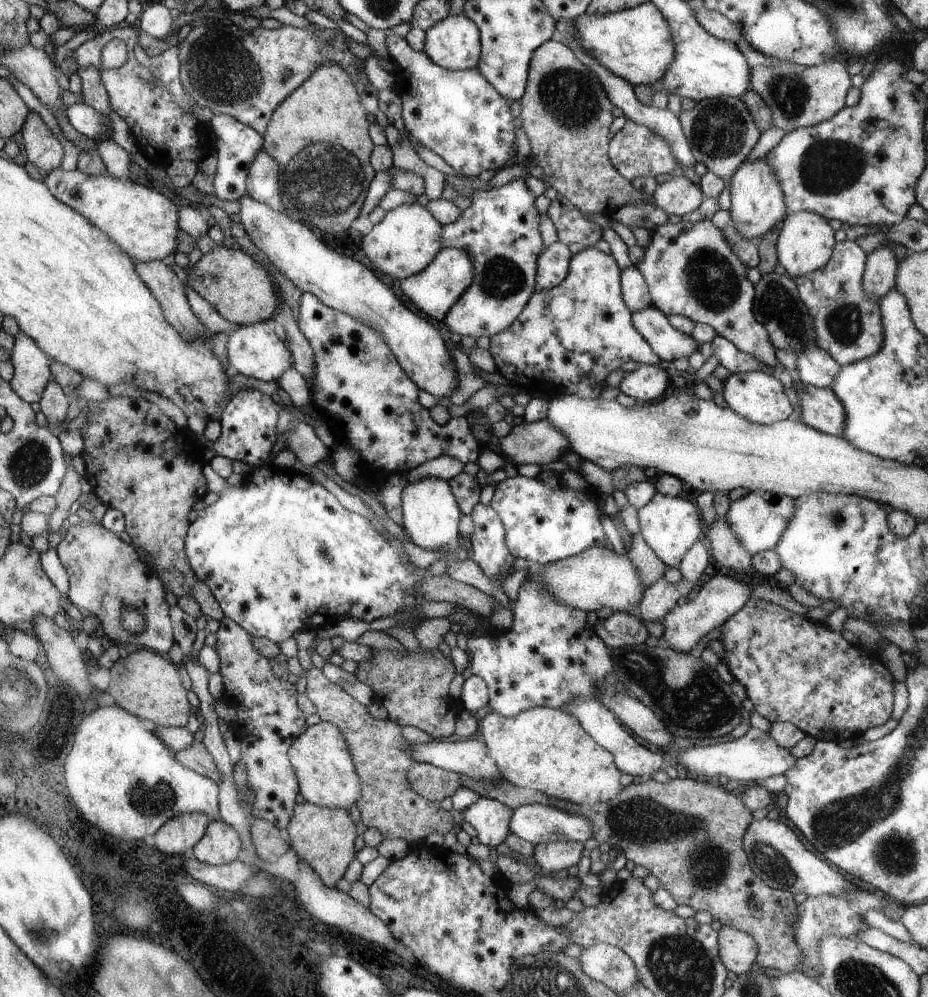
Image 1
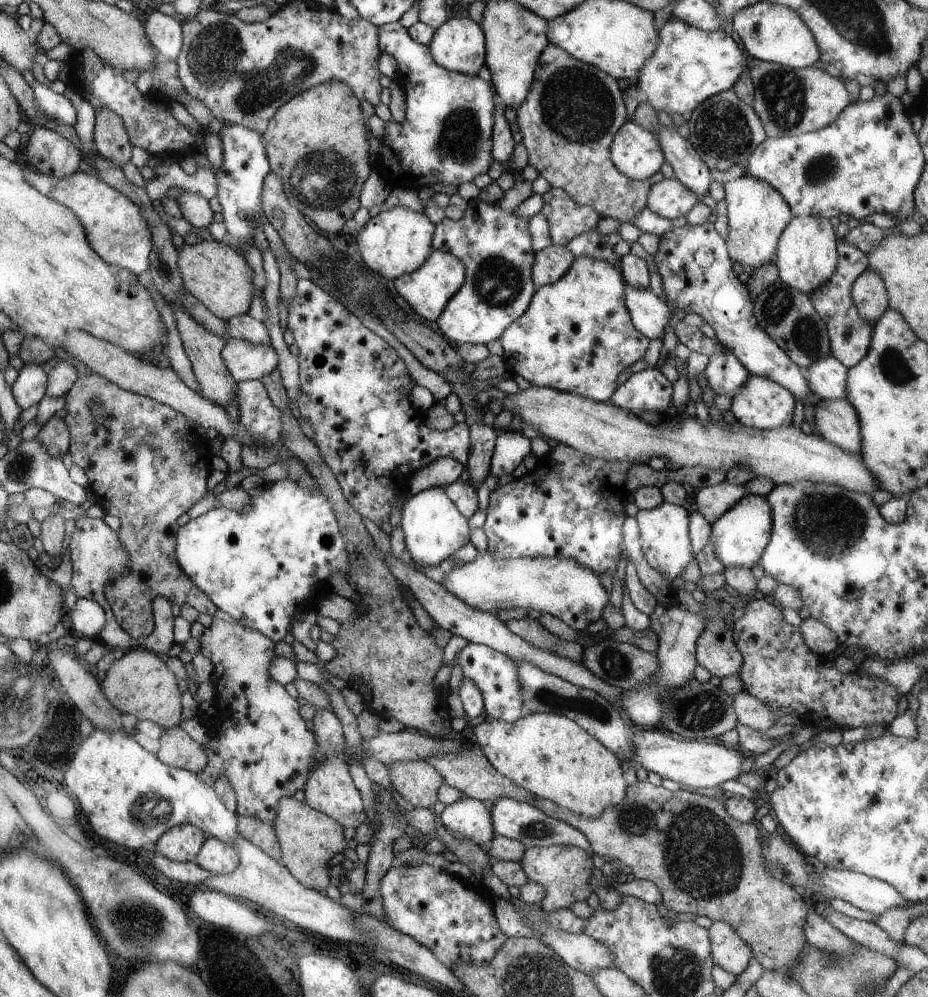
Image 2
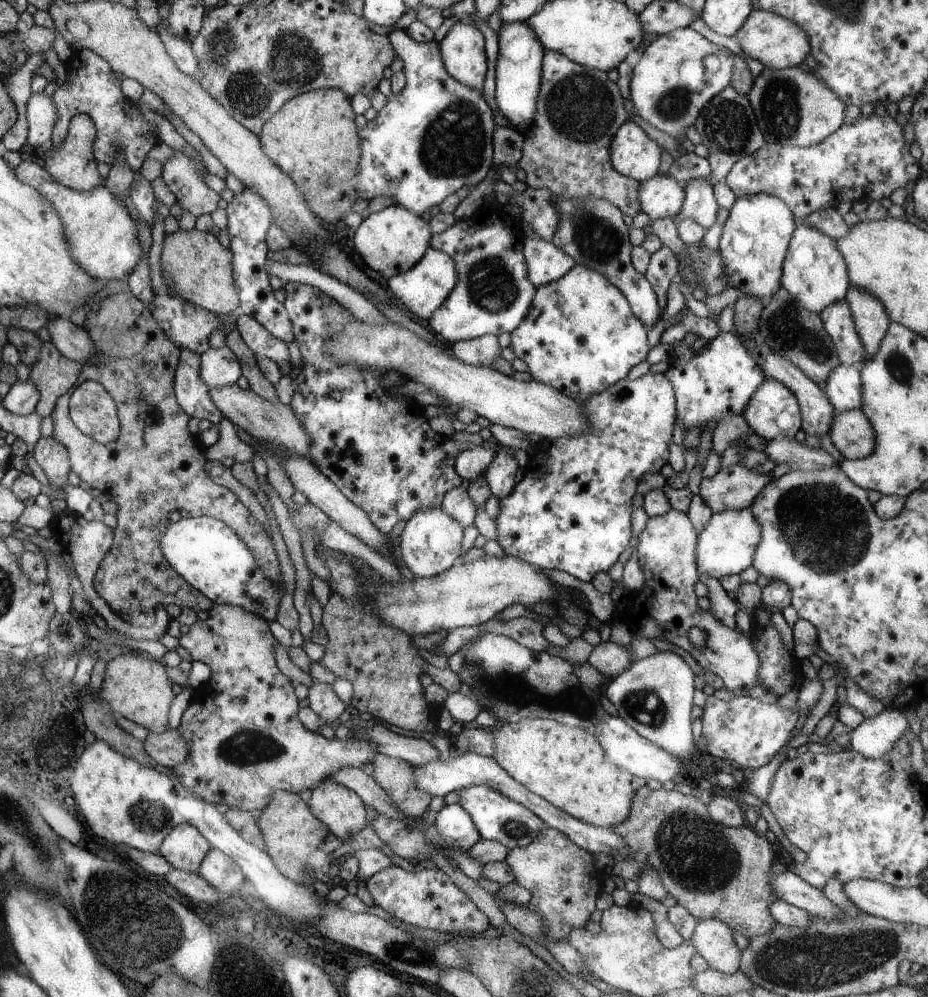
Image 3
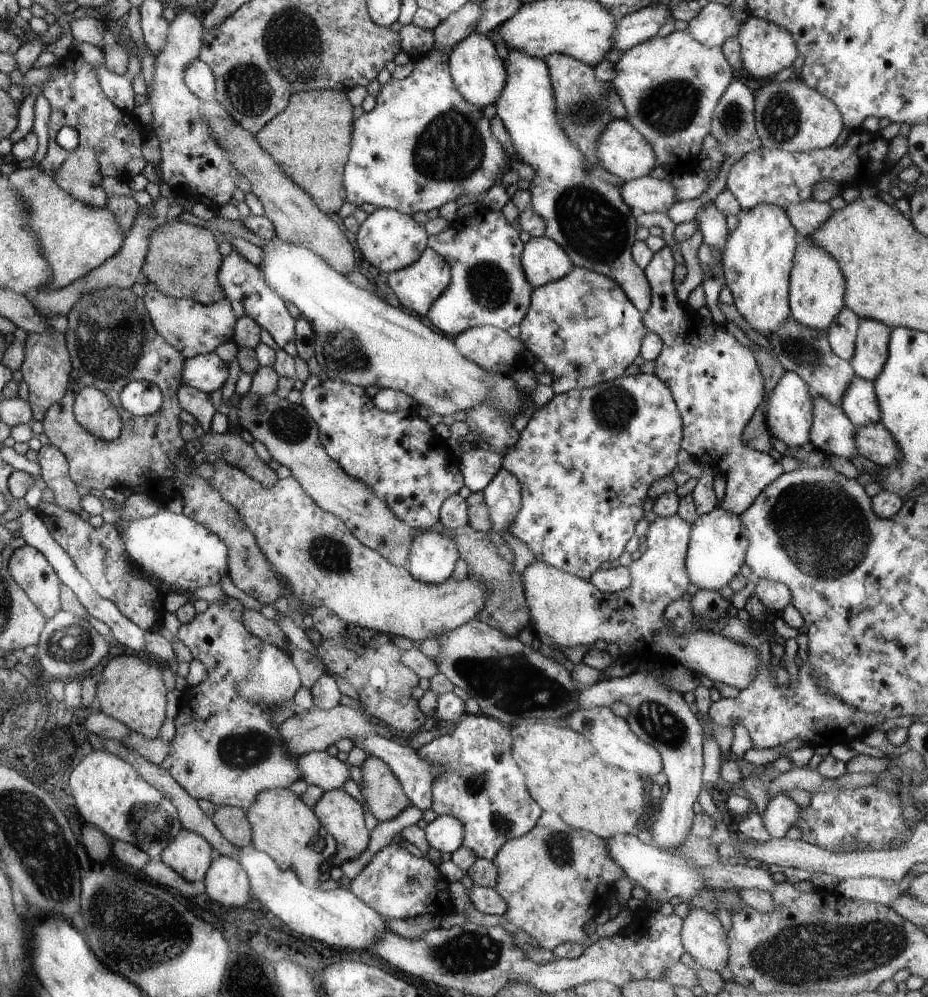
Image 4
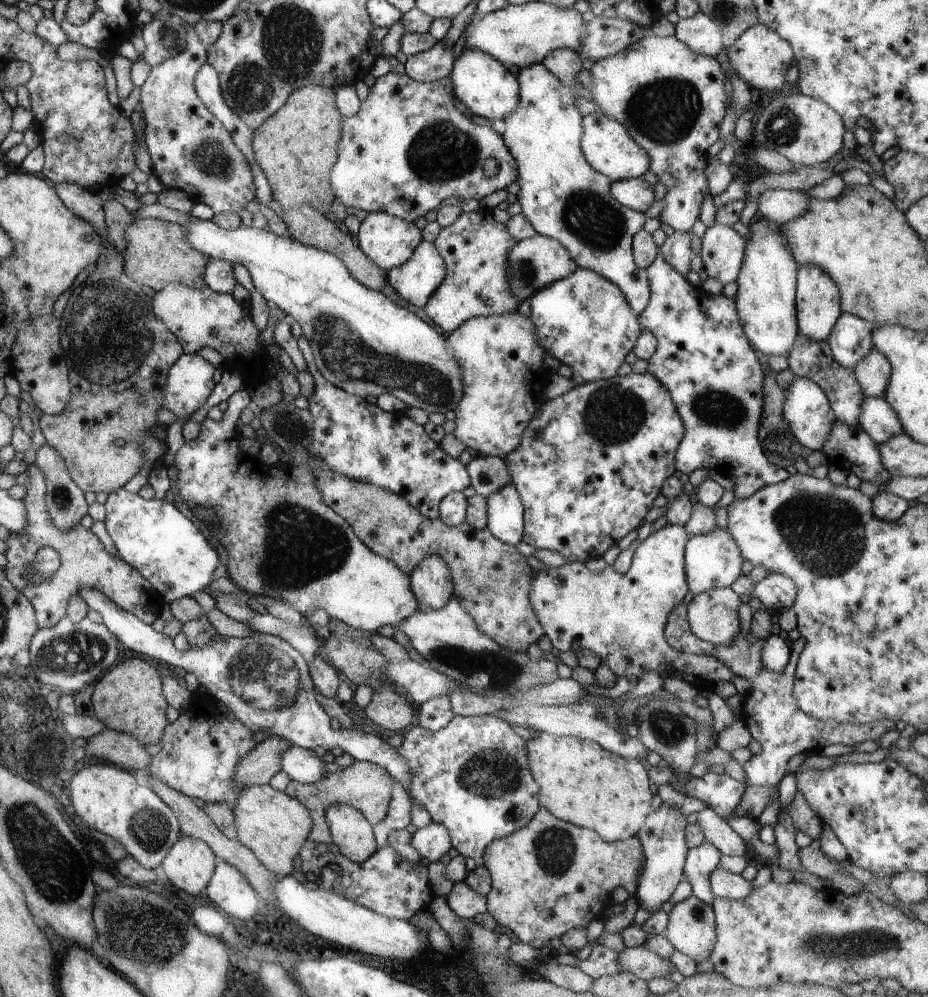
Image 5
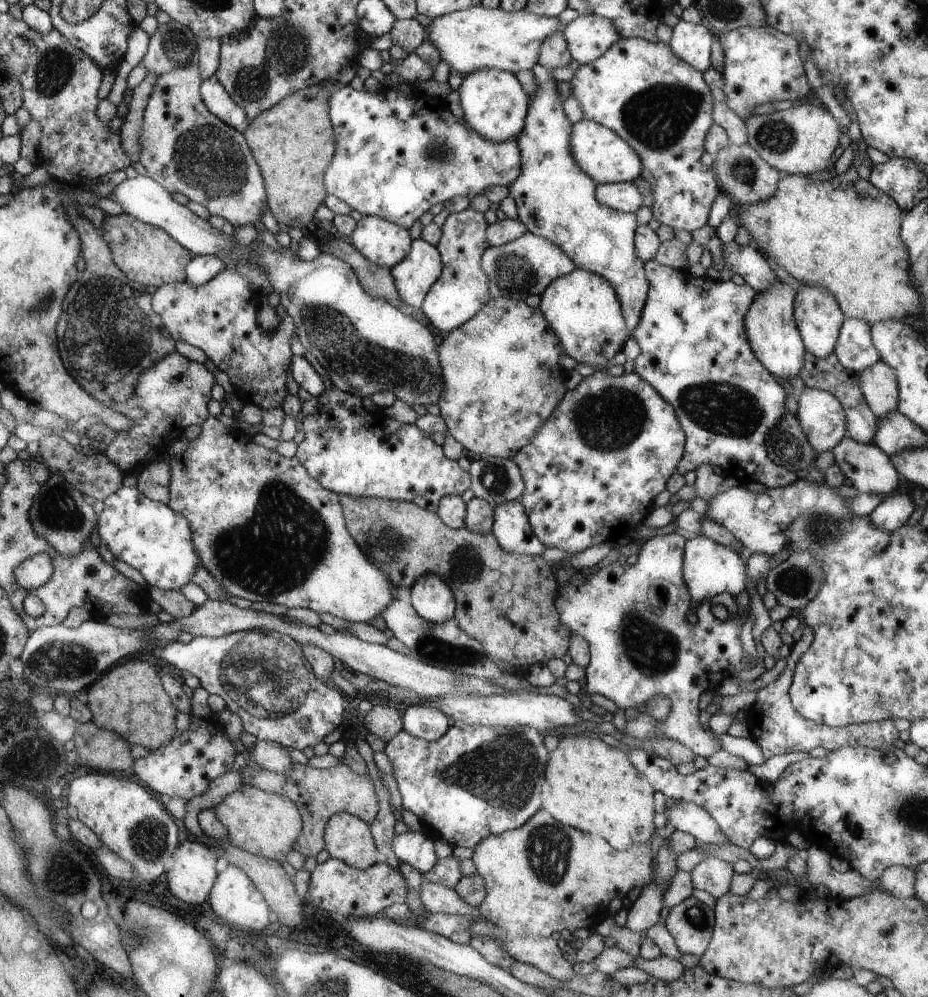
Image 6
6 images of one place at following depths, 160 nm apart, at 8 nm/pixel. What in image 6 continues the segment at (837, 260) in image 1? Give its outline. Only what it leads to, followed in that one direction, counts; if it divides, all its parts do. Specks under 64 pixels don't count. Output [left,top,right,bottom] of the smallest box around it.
[833,317,881,373]

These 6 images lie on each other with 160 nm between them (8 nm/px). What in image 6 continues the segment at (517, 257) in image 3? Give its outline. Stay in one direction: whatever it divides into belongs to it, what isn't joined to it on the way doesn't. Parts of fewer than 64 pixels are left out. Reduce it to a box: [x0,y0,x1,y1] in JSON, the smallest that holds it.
[422,208,492,334]

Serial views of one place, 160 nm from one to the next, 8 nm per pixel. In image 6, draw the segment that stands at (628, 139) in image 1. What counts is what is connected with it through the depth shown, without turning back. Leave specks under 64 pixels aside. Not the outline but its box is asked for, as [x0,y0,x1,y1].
[571,118,643,183]

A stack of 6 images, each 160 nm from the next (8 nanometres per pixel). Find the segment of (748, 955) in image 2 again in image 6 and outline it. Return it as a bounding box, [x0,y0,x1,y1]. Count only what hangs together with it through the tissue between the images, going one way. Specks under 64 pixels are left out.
[664,896,715,957]

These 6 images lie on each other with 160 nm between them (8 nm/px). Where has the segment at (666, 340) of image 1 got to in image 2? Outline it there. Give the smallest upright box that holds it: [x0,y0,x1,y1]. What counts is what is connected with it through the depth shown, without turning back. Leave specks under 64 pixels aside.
[625,284,672,338]

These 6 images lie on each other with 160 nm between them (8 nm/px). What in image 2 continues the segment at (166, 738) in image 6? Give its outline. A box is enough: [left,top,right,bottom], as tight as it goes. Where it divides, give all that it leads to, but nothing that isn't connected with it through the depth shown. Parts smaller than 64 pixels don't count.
[100,647,183,729]

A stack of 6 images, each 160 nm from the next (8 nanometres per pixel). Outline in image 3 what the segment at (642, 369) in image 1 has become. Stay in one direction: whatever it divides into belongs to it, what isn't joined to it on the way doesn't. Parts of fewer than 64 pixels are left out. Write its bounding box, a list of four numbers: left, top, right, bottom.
[496,371,677,582]

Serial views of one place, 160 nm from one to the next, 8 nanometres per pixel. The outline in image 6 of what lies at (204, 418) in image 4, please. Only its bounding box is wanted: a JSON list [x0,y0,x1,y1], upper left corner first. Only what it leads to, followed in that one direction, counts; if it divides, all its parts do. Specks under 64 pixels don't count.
[167,415,405,624]

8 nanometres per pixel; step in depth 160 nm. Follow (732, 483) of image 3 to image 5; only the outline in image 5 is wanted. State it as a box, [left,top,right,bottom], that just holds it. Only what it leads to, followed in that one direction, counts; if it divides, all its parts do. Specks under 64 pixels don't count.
[638,252,792,499]

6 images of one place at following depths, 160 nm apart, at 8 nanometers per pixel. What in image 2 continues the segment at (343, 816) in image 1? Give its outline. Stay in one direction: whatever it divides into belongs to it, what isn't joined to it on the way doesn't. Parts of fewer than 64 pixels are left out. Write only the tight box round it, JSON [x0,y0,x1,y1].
[274,797,346,890]

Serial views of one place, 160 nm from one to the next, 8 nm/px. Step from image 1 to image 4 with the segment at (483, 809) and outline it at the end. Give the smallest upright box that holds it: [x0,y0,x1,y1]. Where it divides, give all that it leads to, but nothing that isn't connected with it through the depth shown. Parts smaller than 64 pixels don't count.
[425,815,465,854]

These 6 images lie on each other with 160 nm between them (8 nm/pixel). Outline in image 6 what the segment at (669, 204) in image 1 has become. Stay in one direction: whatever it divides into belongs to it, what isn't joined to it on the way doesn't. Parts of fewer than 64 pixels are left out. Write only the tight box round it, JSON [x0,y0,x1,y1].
[597,181,644,213]

